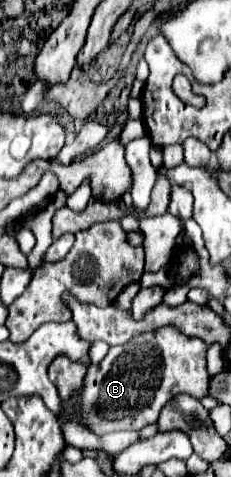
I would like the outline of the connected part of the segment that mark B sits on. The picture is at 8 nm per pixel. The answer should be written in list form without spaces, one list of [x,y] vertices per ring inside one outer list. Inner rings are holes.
[[[160,328],[158,332],[146,332],[142,336],[136,336],[134,340],[130,340],[130,344],[110,348],[106,358],[98,366],[90,364],[80,394],[72,400],[62,402],[58,422],[62,424],[66,420],[74,420],[94,434],[106,434],[114,430],[142,430],[144,426],[154,424],[158,420],[158,414],[164,404],[176,394],[186,392],[202,400],[208,394],[208,382],[210,380],[206,374],[206,346],[202,344],[202,340],[188,338],[176,328]]]

